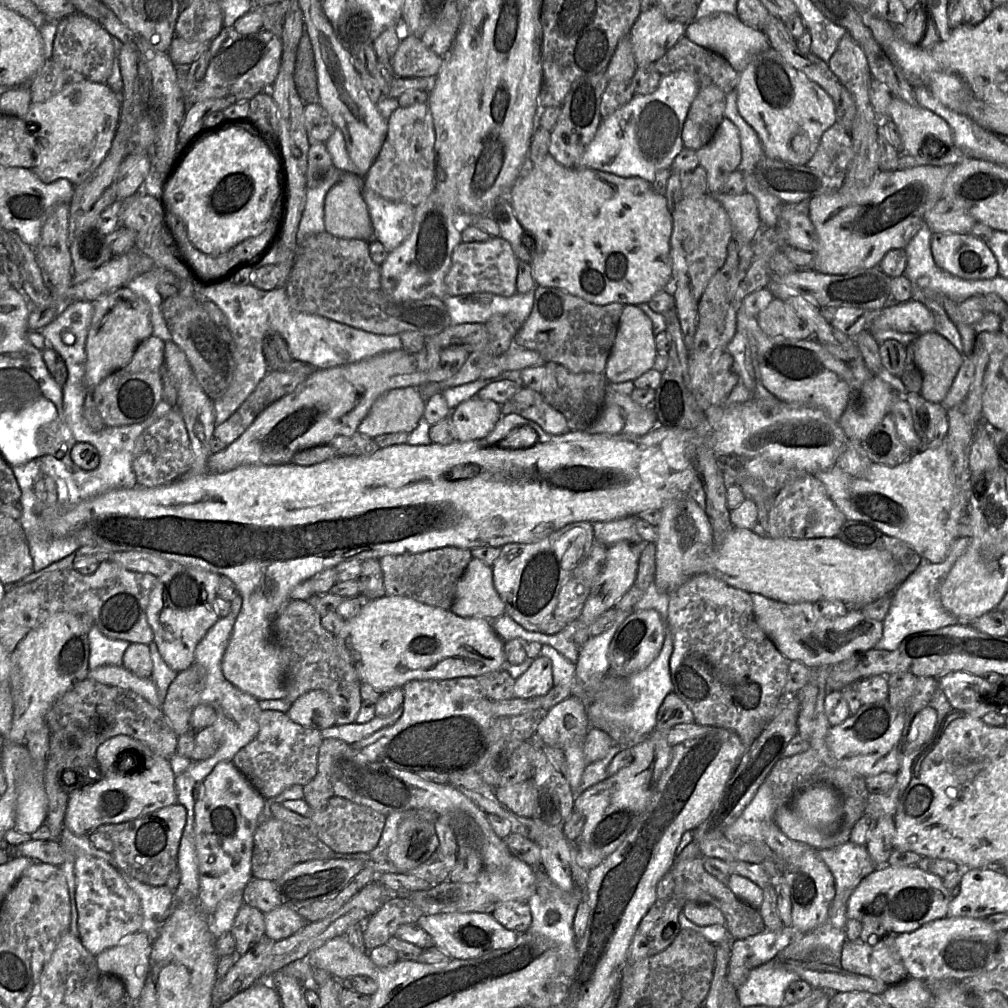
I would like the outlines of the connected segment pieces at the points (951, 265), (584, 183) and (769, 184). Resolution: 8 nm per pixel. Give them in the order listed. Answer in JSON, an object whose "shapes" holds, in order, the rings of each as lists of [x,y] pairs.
{"shapes":[[[[933,233],[931,252],[937,266],[952,276],[964,280],[998,276],[998,263],[987,243],[969,233]]],[[[547,154],[526,176],[519,177],[512,186],[514,212],[525,229],[534,238],[531,267],[537,286],[562,289],[583,300],[604,305],[614,302],[638,305],[647,303],[654,295],[666,290],[672,284],[672,257],[670,238],[673,229],[671,209],[664,195],[656,192],[652,183],[640,177],[622,177],[593,168],[568,168]]],[[[836,122],[823,133],[817,150],[807,163],[796,165],[763,155],[755,166],[754,176],[763,189],[783,203],[797,203],[840,189],[852,159],[853,143],[850,133]]]]}

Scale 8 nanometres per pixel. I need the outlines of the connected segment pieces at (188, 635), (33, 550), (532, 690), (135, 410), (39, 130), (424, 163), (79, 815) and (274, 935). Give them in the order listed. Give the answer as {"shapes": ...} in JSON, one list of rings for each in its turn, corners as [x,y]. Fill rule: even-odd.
{"shapes":[[[[172,564],[171,568],[162,576],[158,577],[156,586],[151,592],[147,608],[147,619],[154,634],[154,643],[168,666],[177,673],[186,671],[195,663],[195,651],[199,643],[218,622],[215,601],[218,597],[217,588],[221,575],[207,572],[202,569]]],[[[67,538],[55,539],[51,542],[28,542],[28,546],[34,572],[45,569],[80,548],[78,542]]],[[[539,655],[514,685],[514,698],[543,697],[555,686],[552,662]]],[[[151,335],[136,348],[131,361],[91,390],[94,404],[106,426],[126,426],[148,419],[163,398],[165,341]]],[[[88,80],[68,82],[53,97],[42,103],[31,103],[27,113],[22,117],[34,124],[37,140],[36,165],[32,168],[44,183],[58,179],[68,179],[74,186],[85,180],[104,160],[118,127],[121,111],[121,98],[107,83]]],[[[417,103],[408,107],[399,106],[388,118],[388,130],[381,151],[364,177],[364,187],[379,196],[397,202],[418,206],[434,190],[437,180],[436,134],[428,103]]],[[[126,735],[113,737],[98,747],[96,760],[101,772],[100,779],[68,794],[64,827],[75,835],[90,835],[101,825],[127,822],[177,804],[177,776],[172,770],[170,759],[156,754],[143,742]],[[129,756],[134,758],[126,763]]],[[[281,905],[265,914],[265,938],[277,941],[291,937],[305,924],[305,921],[295,910]]]]}

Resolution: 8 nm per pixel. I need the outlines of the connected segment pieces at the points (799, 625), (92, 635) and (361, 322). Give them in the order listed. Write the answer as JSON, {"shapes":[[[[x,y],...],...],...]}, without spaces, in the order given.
{"shapes":[[[[751,594],[751,597],[753,601],[754,617],[758,626],[768,636],[768,638],[774,643],[774,645],[780,651],[780,653],[782,653],[789,661],[799,661],[799,662],[805,663],[805,665],[811,669],[817,668],[819,665],[831,666],[850,658],[855,653],[872,649],[875,647],[875,645],[878,643],[878,641],[881,639],[883,635],[883,621],[878,621],[872,618],[868,618],[865,615],[863,615],[861,610],[859,609],[851,609],[845,616],[842,616],[842,617],[828,618],[828,617],[823,616],[820,613],[817,605],[813,602],[800,602],[800,603],[788,604],[788,603],[770,599],[761,594]]],[[[93,626],[89,632],[89,670],[92,671],[101,666],[123,664],[125,651],[131,645],[125,640],[110,639]]],[[[327,231],[311,234],[302,241],[285,288],[294,310],[322,316],[370,333],[399,335],[404,331],[417,331],[424,336],[431,336],[451,324],[446,304],[440,298],[396,301],[386,295],[381,287],[380,265],[371,258],[368,241],[340,238]]]]}

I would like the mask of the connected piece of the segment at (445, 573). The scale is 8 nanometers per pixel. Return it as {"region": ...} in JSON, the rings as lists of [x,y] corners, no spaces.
{"region":[[[446,546],[415,554],[386,555],[378,560],[383,572],[384,589],[388,595],[409,597],[450,610],[458,581],[472,559],[471,550]]]}

